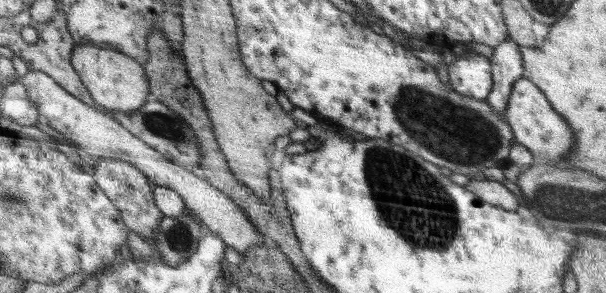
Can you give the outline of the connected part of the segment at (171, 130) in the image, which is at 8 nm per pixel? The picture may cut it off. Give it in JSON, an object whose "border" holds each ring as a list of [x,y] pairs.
{"border":[[[158,100],[152,102],[145,102],[142,107],[130,111],[129,113],[124,113],[123,111],[112,111],[110,113],[112,117],[117,119],[130,134],[134,134],[134,137],[141,138],[142,141],[146,142],[146,145],[153,146],[155,150],[158,150],[170,161],[177,162],[179,166],[184,169],[195,171],[201,167],[199,141],[192,129],[183,119],[167,105],[164,105]]]}

